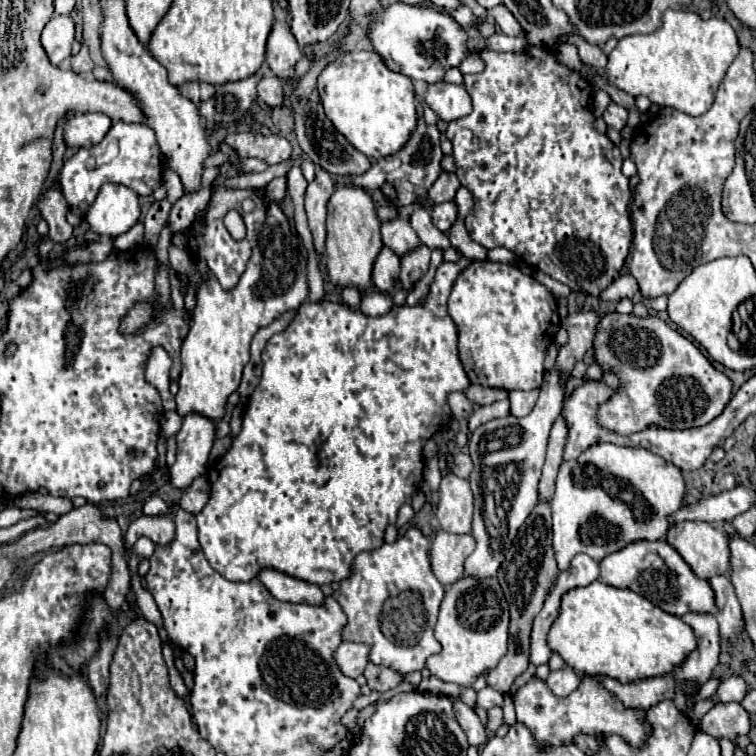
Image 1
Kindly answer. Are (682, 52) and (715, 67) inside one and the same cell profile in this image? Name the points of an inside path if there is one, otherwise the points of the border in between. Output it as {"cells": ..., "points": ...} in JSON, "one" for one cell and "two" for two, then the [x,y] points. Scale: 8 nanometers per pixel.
{"cells":"one","points":[[694,46],[716,63]]}

